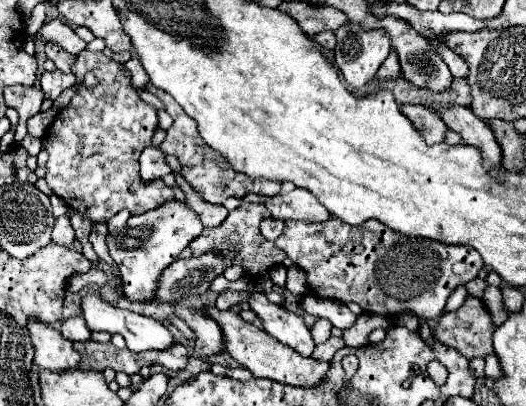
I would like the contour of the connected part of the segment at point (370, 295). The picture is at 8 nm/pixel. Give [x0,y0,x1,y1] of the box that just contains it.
[274,217,482,319]

